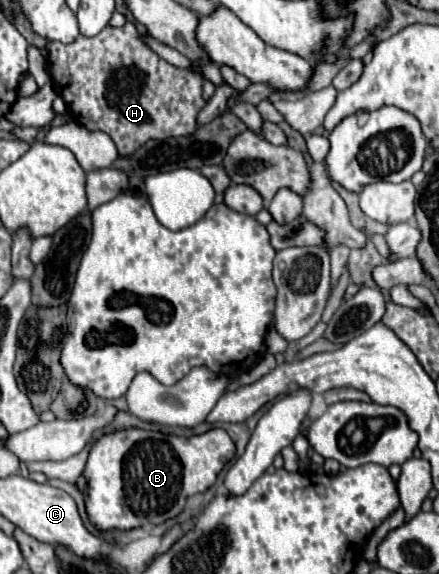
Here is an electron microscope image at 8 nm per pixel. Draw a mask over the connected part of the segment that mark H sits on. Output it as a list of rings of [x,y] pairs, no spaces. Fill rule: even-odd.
[[[126,22],[122,28],[107,25],[104,28],[104,38],[102,34],[94,38],[80,36],[72,44],[50,42],[46,48],[48,72],[52,76],[54,90],[58,96],[64,98],[72,118],[88,130],[106,132],[114,140],[122,156],[134,154],[134,150],[144,146],[148,140],[178,138],[180,134],[184,136],[196,130],[196,114],[206,104],[200,94],[202,76],[194,74],[192,70],[176,68],[168,64],[164,58],[160,58],[138,38],[138,30],[132,22]]]

